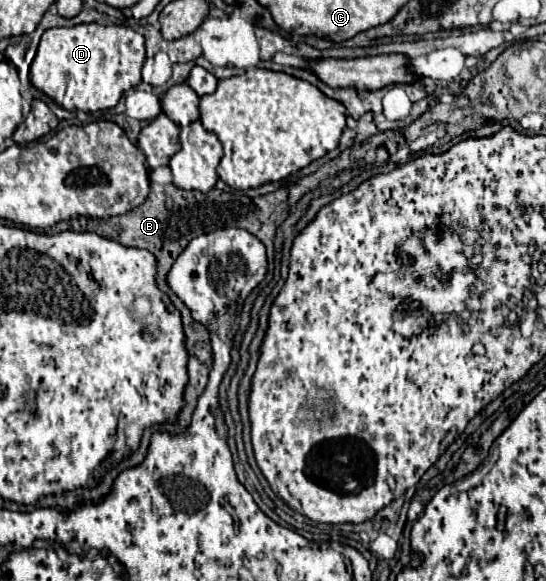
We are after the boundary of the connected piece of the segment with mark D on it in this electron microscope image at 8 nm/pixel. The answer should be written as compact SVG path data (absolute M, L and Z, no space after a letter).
M81 23L75 27L55 27L41 35L37 55L31 63L29 79L31 83L49 95L59 107L67 111L87 111L95 113L101 109L111 109L117 105L121 95L141 83L141 67L145 61L145 39L137 31L123 25L99 25Z

